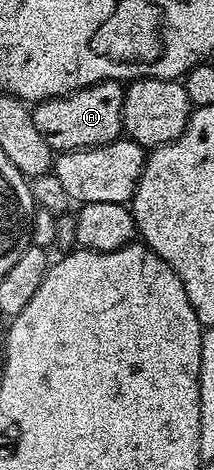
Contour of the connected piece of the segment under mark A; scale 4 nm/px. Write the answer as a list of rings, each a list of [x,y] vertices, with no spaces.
[[[102,81],[60,97],[40,101],[31,109],[37,132],[53,151],[68,153],[74,149],[92,149],[120,140],[123,133],[124,82]]]

